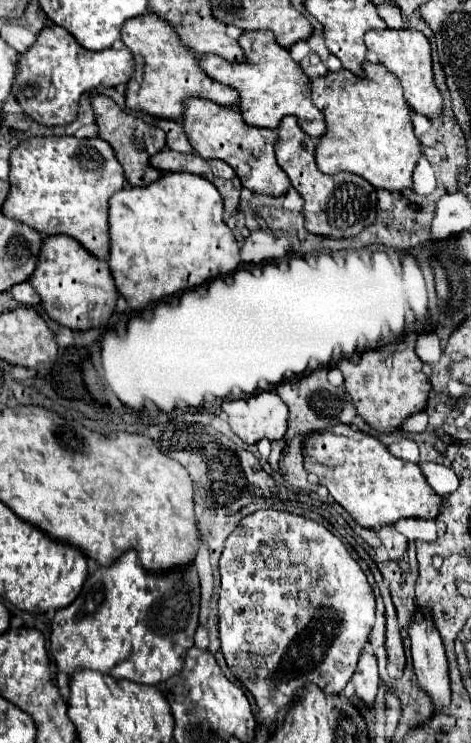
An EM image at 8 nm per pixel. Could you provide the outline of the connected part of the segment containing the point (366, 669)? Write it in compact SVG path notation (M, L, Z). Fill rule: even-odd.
M367 646L359 658L359 666L353 674L353 684L355 684L355 696L365 702L365 706L373 708L375 694L379 690L379 674L377 674L377 662Z

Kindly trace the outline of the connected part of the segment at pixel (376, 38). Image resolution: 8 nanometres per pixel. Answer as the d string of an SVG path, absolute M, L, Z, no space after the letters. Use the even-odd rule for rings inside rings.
M411 28L369 30L363 40L367 44L367 50L371 50L377 56L377 60L399 78L399 84L403 88L403 96L405 96L407 104L415 112L419 112L427 118L437 118L441 114L441 94L433 84L429 40L419 30L411 30Z

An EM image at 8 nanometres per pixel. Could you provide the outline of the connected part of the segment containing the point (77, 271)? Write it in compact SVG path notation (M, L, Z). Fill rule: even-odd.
M63 234L43 240L39 262L29 282L35 292L39 292L47 316L71 330L89 330L107 324L119 298L107 262L93 258L77 240Z

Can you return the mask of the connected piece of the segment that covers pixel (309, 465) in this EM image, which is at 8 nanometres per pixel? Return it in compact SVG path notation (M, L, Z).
M339 423L323 432L309 434L303 442L303 460L305 470L313 472L319 478L319 484L323 484L335 498L335 502L339 502L363 528L379 528L381 524L393 524L401 518L435 520L441 512L441 496L435 494L435 490L425 482L417 464L399 460L375 436L355 432L349 425Z

